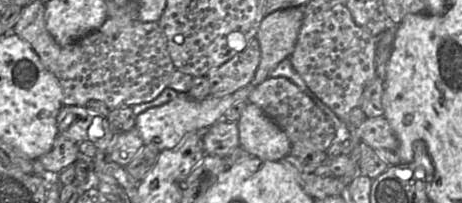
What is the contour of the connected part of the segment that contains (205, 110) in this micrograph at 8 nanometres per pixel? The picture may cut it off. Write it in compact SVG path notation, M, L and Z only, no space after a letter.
M250 84L233 94L223 98L208 96L203 100L195 100L187 95L178 95L172 101L150 108L136 116L135 128L139 131L144 145L154 146L159 151L174 149L179 146L187 135L198 130L207 130L220 121L225 112L239 101L247 101L255 87Z

